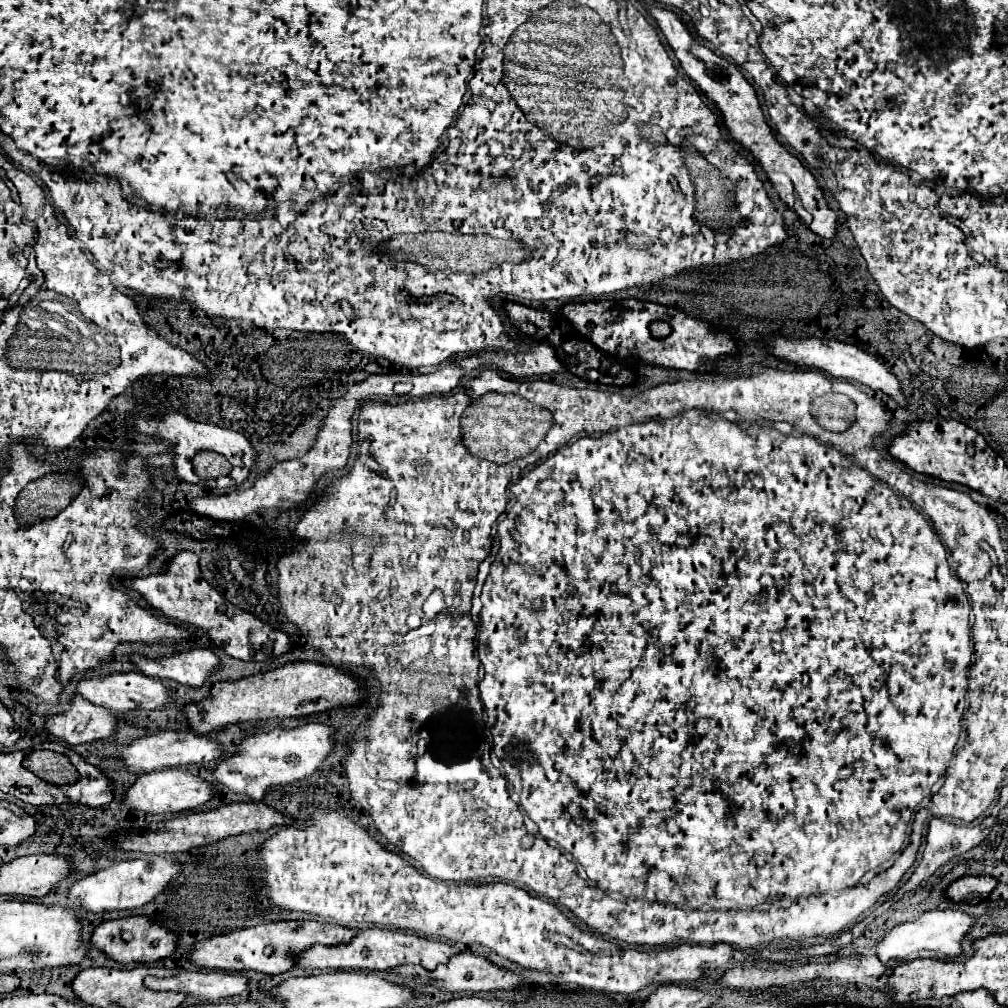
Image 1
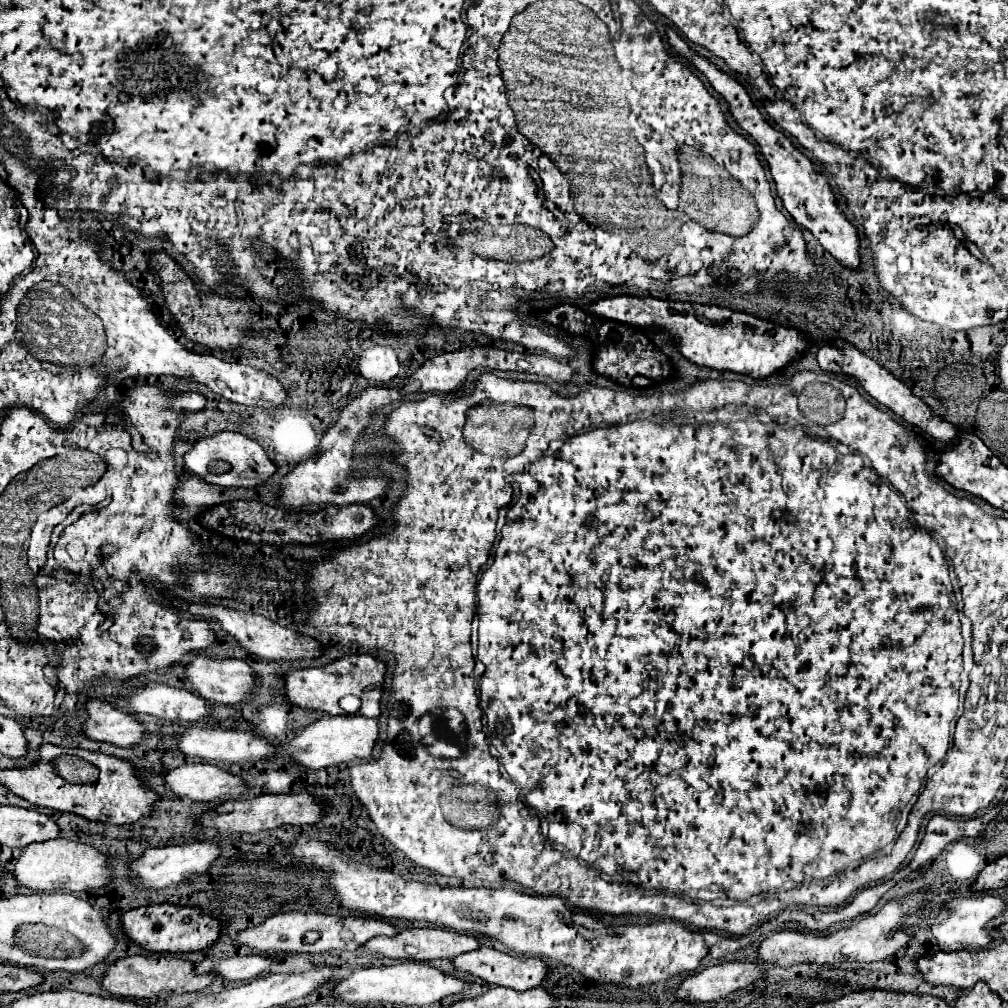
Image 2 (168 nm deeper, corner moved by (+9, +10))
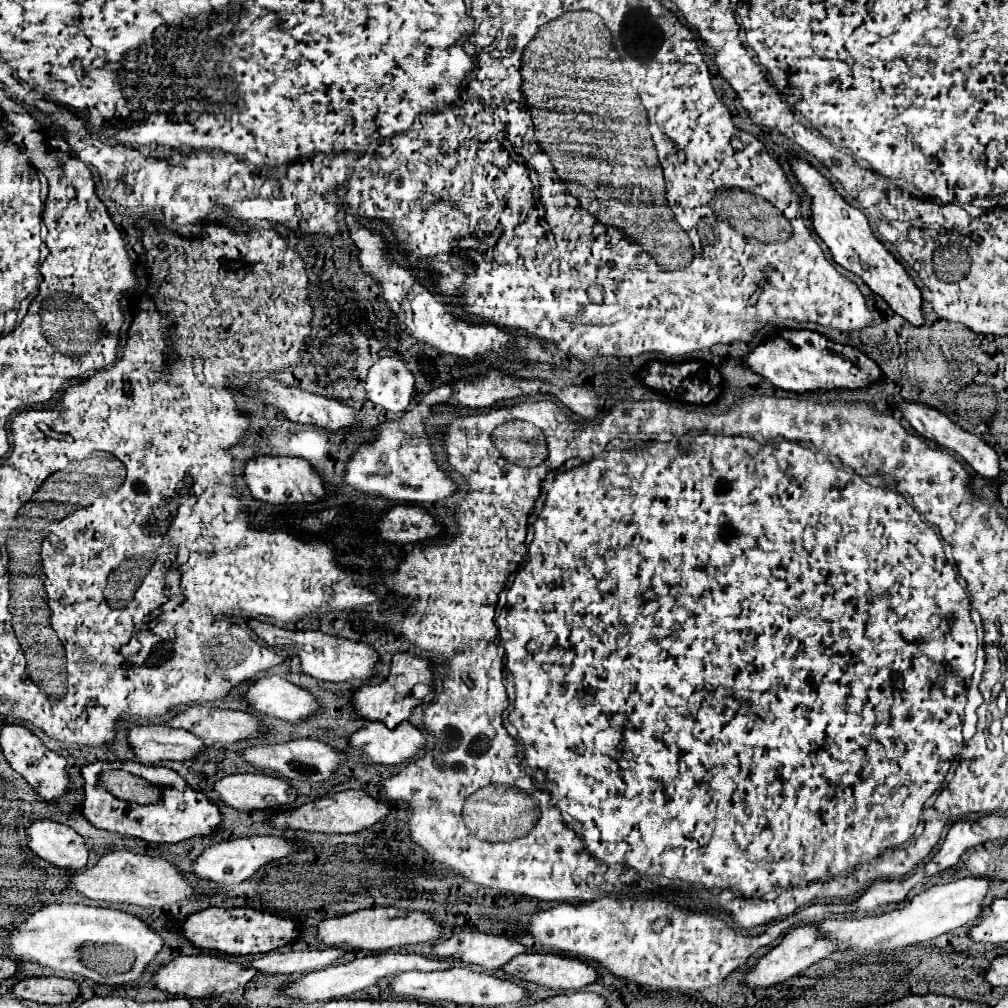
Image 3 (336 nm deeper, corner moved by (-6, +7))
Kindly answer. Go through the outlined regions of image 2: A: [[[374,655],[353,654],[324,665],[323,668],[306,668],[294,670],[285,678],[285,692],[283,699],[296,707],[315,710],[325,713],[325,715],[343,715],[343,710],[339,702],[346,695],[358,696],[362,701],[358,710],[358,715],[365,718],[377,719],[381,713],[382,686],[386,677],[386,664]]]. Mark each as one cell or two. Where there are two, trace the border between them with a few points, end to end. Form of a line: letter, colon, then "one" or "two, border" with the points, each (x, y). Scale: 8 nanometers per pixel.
A: one

